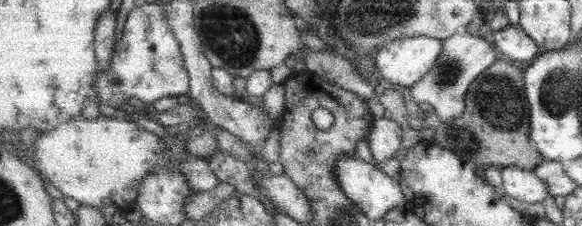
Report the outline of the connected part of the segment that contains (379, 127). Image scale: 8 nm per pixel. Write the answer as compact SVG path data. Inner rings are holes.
M385 116L375 121L368 146L376 163L387 162L401 150L403 130L395 120Z

